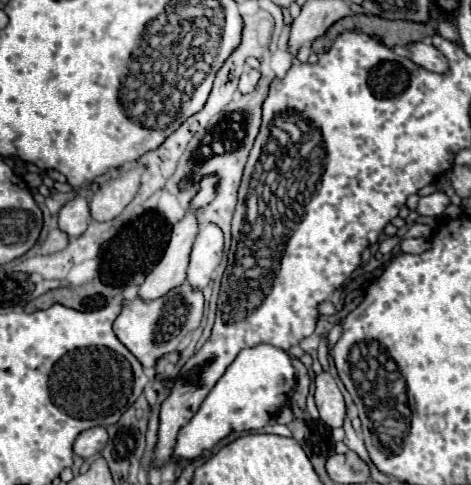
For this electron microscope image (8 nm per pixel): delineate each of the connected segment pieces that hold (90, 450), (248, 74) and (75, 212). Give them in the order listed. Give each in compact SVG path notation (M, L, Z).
M92 427L82 431L74 441L74 453L82 459L88 459L92 455L98 455L108 441L108 433L104 427Z
M248 67L248 69L242 73L242 77L240 77L240 91L242 91L242 93L250 93L250 91L256 87L258 79L260 79L260 71Z
M74 197L70 199L58 213L58 225L64 233L68 233L70 237L78 237L86 231L88 223L90 223L90 209L88 209L88 201L84 197Z

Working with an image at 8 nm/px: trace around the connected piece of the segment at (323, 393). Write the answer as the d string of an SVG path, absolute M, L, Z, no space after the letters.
M322 371L314 379L316 383L316 407L320 411L320 419L330 427L342 427L344 423L344 397L328 371Z

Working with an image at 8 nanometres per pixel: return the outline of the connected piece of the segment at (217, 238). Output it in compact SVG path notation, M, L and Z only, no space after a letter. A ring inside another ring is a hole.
M204 225L194 241L188 265L188 283L194 291L202 291L212 277L224 253L224 239L216 225Z

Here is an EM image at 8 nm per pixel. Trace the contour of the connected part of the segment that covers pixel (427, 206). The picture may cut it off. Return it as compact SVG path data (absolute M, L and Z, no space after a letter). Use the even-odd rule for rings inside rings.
M438 191L438 193L432 193L428 197L422 197L416 211L420 215L432 215L432 217L436 217L436 215L442 215L448 205L450 205L450 197L446 193Z

